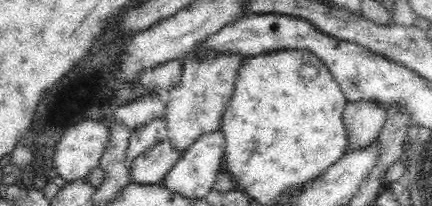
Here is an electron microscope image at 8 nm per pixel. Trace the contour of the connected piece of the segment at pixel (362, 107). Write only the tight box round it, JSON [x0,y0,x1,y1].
[343,101,387,151]

